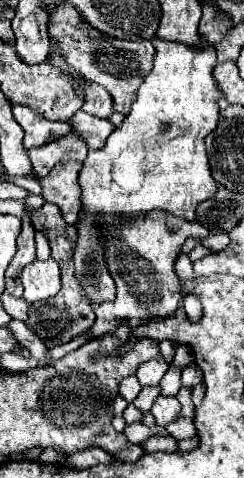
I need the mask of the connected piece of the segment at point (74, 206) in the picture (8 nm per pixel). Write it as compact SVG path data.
M61 162L45 178L39 180L43 186L45 202L57 204L69 226L77 222L81 210L81 188L77 182L81 166L81 162Z

